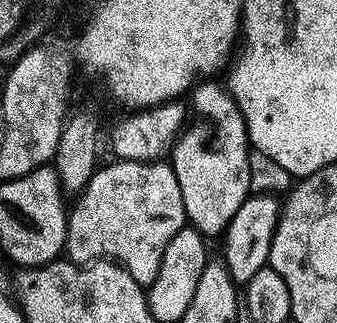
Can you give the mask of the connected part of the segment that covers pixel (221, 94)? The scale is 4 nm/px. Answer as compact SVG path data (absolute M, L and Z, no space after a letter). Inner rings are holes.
M217 80L198 81L191 91L191 97L193 110L197 113L197 122L191 123L190 126L188 123L178 134L177 142L173 145L171 165L175 172L175 180L179 180L179 192L183 192L183 208L188 225L198 230L202 236L221 236L224 235L235 212L239 212L239 208L251 194L249 185L253 182L253 170L249 167L251 147L247 128L235 100L228 89L222 83L220 86Z

